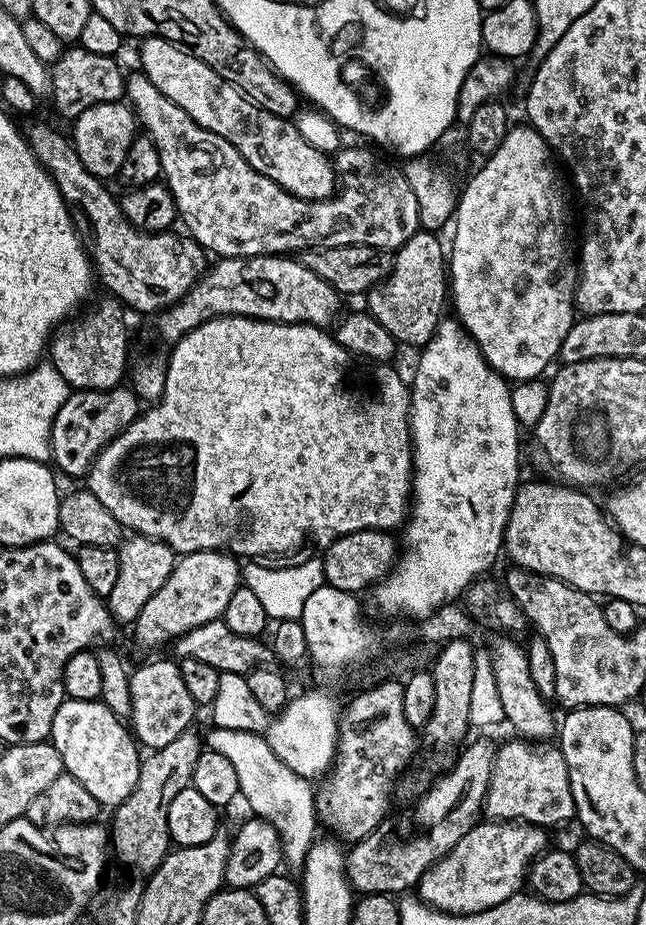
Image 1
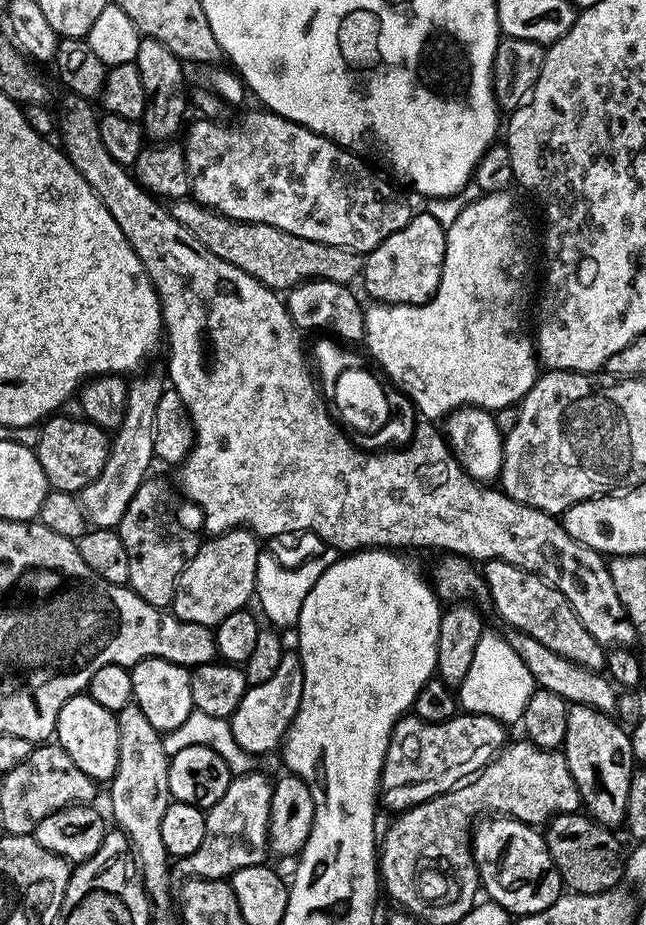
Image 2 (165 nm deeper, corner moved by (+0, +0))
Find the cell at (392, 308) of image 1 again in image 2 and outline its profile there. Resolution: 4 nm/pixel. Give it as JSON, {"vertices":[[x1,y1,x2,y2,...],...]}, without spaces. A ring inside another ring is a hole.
{"vertices":[[430,213,413,215,402,230,390,234,362,260,364,288,373,301,382,304,410,304,419,306,431,297,440,281,444,265,445,225,439,224]]}

